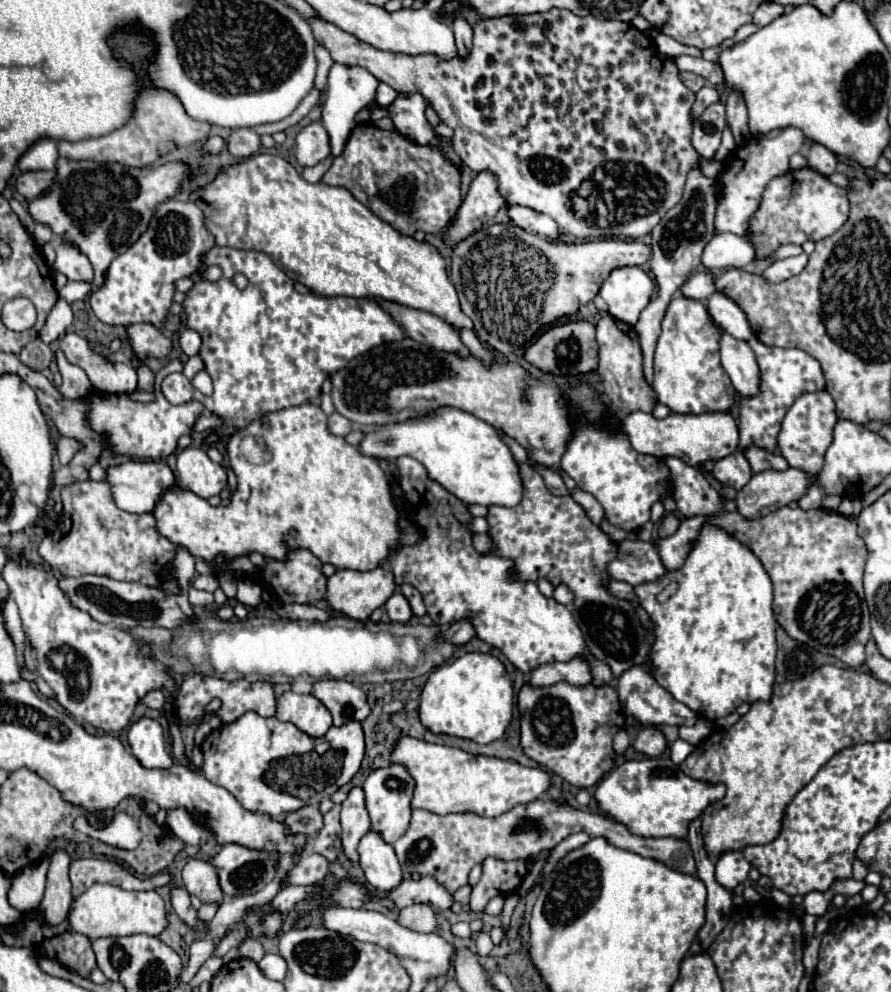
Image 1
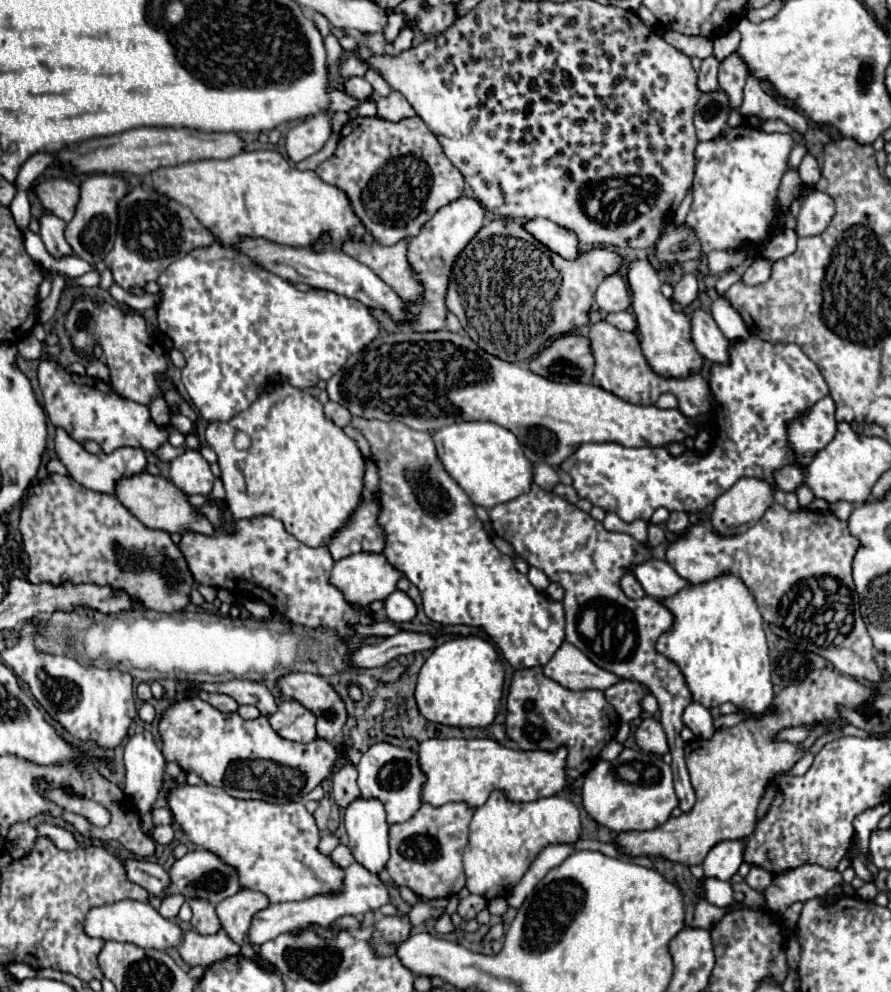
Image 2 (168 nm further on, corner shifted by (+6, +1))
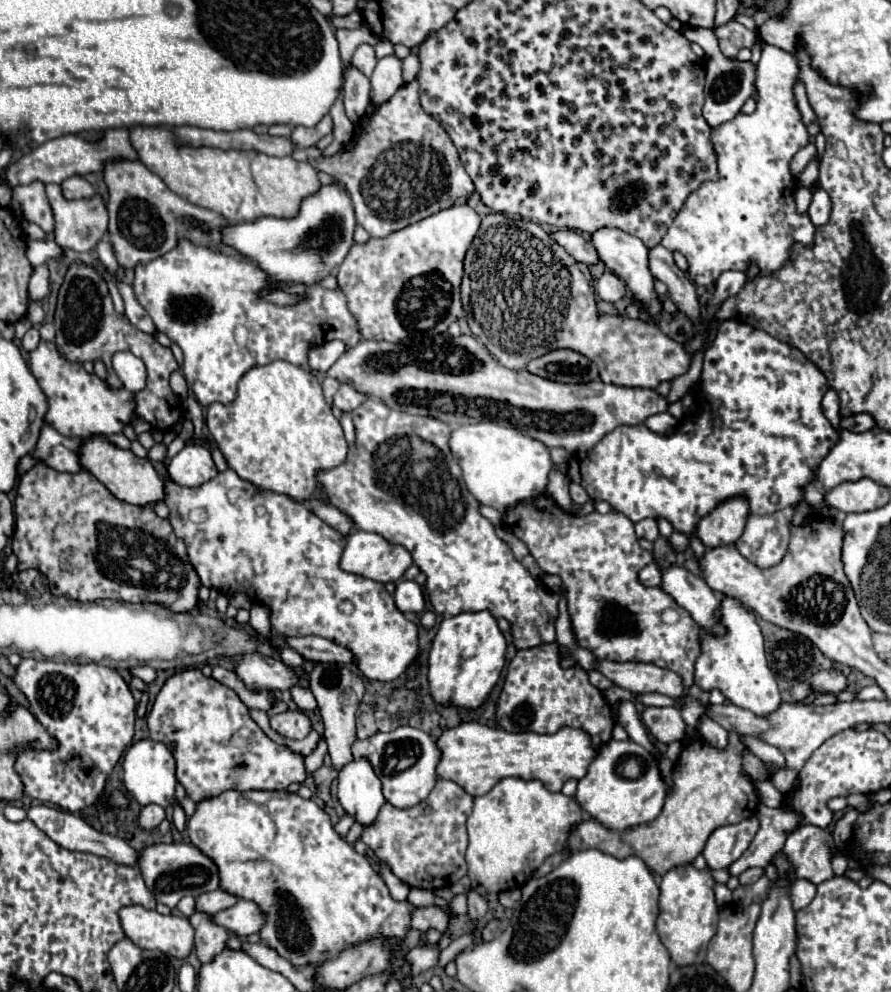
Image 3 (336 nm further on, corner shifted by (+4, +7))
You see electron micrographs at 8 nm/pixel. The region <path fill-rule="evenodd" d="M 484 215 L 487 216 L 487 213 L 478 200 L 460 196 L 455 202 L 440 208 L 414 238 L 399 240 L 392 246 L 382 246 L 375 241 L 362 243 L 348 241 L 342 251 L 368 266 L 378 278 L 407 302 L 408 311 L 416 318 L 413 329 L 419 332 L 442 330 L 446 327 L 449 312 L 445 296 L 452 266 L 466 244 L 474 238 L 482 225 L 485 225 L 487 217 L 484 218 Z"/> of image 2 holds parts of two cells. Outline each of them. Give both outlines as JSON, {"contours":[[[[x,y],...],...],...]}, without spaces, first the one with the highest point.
{"contours":[[[[460,196],[455,202],[450,202],[440,208],[432,219],[424,224],[420,234],[409,239],[408,263],[415,279],[424,285],[425,295],[422,300],[415,303],[407,303],[408,311],[416,318],[413,329],[419,332],[434,332],[445,329],[447,318],[447,306],[445,296],[447,294],[450,273],[456,257],[466,244],[474,238],[478,230],[485,225],[487,216],[484,206],[473,197]]],[[[409,239],[399,240],[392,246],[382,246],[375,241],[348,241],[342,251],[368,266],[402,300],[415,303],[424,298],[425,289],[424,285],[413,277],[407,257],[408,243]]]]}

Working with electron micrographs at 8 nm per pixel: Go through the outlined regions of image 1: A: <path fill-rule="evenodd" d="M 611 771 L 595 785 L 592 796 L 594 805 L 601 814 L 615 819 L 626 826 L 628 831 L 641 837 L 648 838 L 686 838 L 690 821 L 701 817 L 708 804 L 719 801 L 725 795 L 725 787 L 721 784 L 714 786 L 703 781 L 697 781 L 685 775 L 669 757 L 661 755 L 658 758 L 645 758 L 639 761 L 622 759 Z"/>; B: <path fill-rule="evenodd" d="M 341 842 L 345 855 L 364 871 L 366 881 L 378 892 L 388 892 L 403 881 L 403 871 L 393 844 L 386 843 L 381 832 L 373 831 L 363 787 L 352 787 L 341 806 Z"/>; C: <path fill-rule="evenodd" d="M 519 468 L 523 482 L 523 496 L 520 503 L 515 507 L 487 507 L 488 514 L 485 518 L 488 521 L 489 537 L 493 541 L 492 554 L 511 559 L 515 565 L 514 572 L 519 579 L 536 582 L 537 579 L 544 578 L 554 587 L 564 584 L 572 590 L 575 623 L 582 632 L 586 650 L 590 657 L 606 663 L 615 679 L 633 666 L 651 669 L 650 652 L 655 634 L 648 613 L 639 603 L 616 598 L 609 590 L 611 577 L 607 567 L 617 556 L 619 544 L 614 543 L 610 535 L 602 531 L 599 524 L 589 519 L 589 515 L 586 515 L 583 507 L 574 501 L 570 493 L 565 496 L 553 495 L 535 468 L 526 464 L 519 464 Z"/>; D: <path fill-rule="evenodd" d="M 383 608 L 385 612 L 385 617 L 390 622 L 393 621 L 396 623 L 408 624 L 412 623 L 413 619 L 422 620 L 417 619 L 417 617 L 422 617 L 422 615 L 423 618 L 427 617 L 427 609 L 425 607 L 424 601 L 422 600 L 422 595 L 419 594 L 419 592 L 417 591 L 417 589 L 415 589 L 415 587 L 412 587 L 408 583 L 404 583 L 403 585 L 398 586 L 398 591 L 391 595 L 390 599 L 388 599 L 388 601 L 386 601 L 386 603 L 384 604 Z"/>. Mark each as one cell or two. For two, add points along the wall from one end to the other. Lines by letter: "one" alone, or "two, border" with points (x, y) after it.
A: one
B: two, border (370, 827), (358, 840), (356, 850), (359, 863)
C: one
D: two, border (398, 591), (407, 601), (414, 618)

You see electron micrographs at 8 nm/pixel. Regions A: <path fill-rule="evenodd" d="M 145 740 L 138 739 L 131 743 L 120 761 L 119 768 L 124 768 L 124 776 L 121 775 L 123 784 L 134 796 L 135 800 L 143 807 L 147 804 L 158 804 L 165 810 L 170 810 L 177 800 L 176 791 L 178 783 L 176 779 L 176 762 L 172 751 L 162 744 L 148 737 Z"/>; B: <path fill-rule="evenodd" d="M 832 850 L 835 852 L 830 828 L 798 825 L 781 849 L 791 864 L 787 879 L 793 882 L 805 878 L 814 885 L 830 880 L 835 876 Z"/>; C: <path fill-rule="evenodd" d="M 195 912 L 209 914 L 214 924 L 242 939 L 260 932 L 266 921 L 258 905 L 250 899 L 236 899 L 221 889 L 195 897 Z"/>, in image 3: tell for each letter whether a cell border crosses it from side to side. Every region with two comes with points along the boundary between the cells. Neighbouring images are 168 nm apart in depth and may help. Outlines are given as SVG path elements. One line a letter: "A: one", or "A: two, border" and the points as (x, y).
A: one
B: one
C: two, border (237, 899), (235, 903), (228, 907), (209, 914)

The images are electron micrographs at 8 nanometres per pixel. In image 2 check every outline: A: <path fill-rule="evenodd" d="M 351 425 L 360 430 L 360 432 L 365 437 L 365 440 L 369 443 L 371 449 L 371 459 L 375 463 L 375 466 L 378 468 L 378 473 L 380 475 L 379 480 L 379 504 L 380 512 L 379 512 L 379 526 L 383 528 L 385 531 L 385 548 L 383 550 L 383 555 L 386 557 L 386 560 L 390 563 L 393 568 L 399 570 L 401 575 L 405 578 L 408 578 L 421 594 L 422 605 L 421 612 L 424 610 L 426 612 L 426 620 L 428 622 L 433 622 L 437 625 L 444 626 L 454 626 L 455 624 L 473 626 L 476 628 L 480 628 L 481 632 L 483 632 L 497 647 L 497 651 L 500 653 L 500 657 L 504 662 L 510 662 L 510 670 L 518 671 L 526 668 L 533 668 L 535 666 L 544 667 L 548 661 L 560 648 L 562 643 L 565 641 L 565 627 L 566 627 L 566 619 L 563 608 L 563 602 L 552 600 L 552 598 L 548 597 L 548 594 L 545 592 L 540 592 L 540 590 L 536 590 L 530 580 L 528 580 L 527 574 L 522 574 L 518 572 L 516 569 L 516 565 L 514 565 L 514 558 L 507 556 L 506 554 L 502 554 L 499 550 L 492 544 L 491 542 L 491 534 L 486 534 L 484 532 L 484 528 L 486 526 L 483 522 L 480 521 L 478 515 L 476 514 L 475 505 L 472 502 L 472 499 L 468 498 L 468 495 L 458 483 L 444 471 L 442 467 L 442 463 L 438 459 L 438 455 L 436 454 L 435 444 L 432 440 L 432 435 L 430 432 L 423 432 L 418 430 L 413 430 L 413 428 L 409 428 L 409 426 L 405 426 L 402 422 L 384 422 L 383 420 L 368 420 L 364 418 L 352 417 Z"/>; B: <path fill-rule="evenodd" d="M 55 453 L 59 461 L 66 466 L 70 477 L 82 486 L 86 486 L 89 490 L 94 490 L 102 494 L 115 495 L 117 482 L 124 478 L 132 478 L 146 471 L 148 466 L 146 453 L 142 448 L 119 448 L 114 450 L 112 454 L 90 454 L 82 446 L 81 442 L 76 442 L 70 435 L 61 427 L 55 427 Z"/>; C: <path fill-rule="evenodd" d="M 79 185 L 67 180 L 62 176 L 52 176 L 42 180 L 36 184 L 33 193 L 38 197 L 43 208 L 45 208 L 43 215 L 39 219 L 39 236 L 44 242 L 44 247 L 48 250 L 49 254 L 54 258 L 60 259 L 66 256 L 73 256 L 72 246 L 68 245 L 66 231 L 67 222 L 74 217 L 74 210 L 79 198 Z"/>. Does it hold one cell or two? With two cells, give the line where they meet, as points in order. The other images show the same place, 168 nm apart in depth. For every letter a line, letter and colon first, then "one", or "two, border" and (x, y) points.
A: one
B: one
C: two, border (44, 212), (54, 213), (66, 223)

